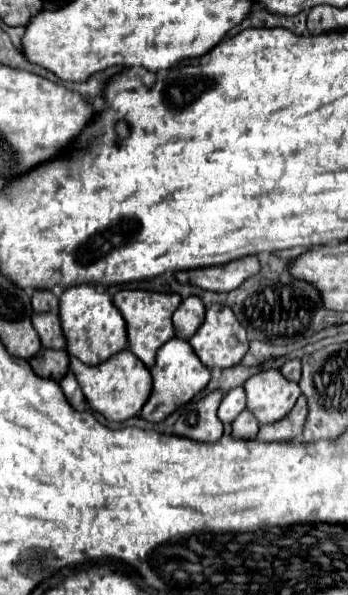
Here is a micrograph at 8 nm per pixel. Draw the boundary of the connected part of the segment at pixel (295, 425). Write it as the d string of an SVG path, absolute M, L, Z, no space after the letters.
M299 396L293 410L279 422L273 424L261 424L257 440L263 442L283 442L283 440L295 440L303 432L303 424L307 420L307 398Z

